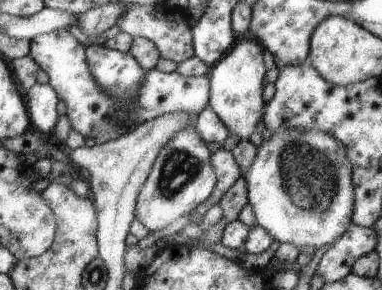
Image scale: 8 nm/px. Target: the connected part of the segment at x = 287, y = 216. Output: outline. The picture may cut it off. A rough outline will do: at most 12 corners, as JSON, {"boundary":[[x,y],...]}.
{"boundary":[[282,127],[243,173],[256,225],[317,249],[349,232],[349,149]]}

